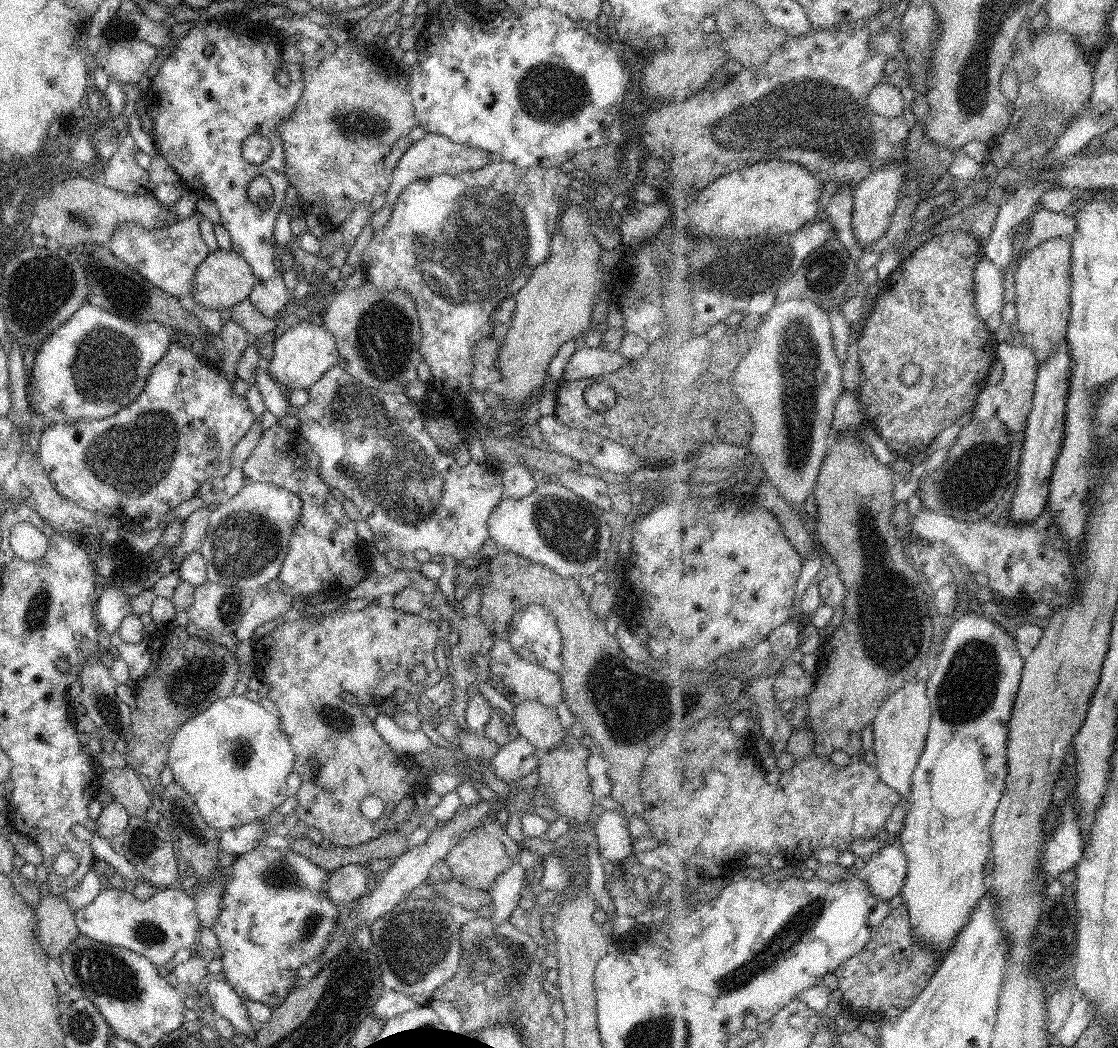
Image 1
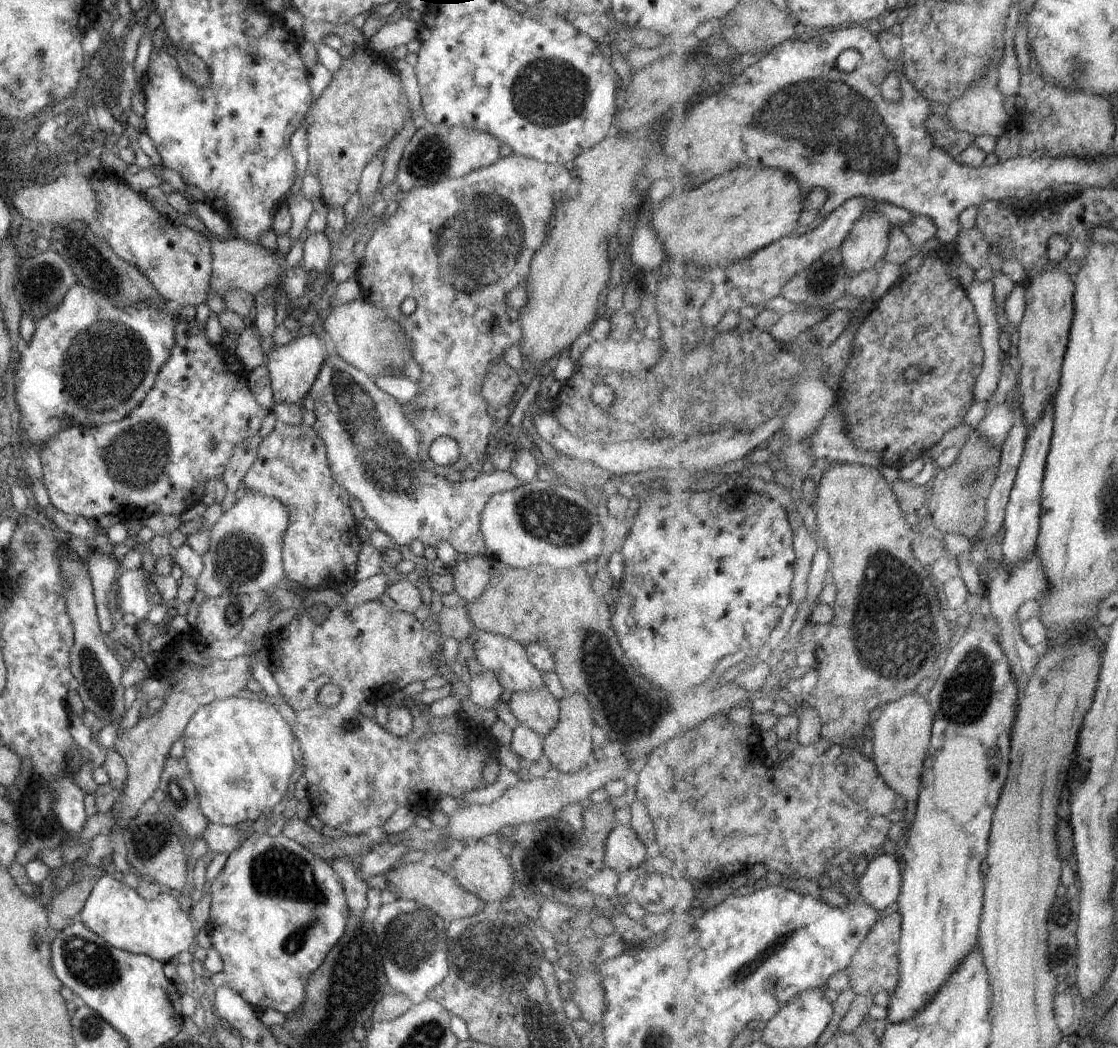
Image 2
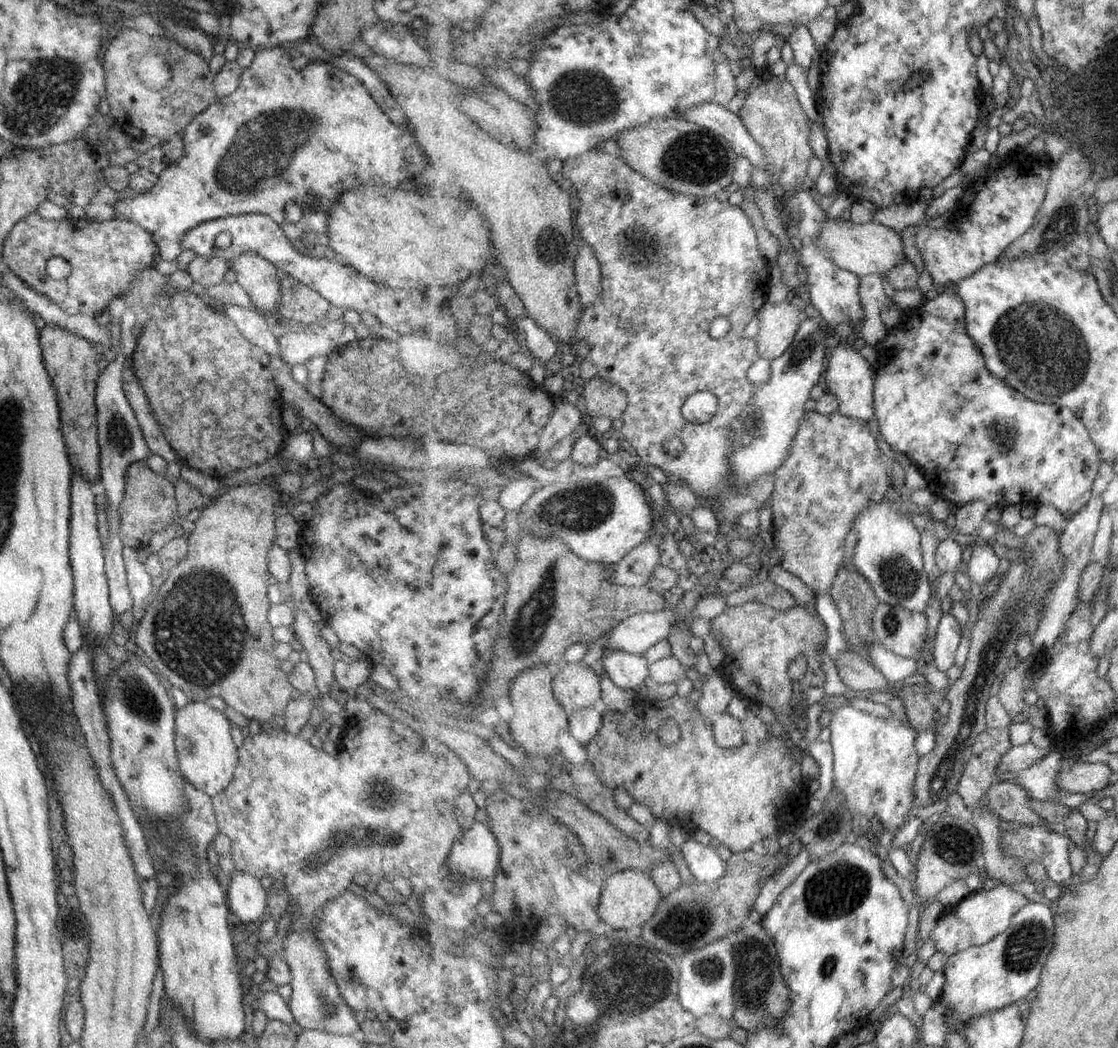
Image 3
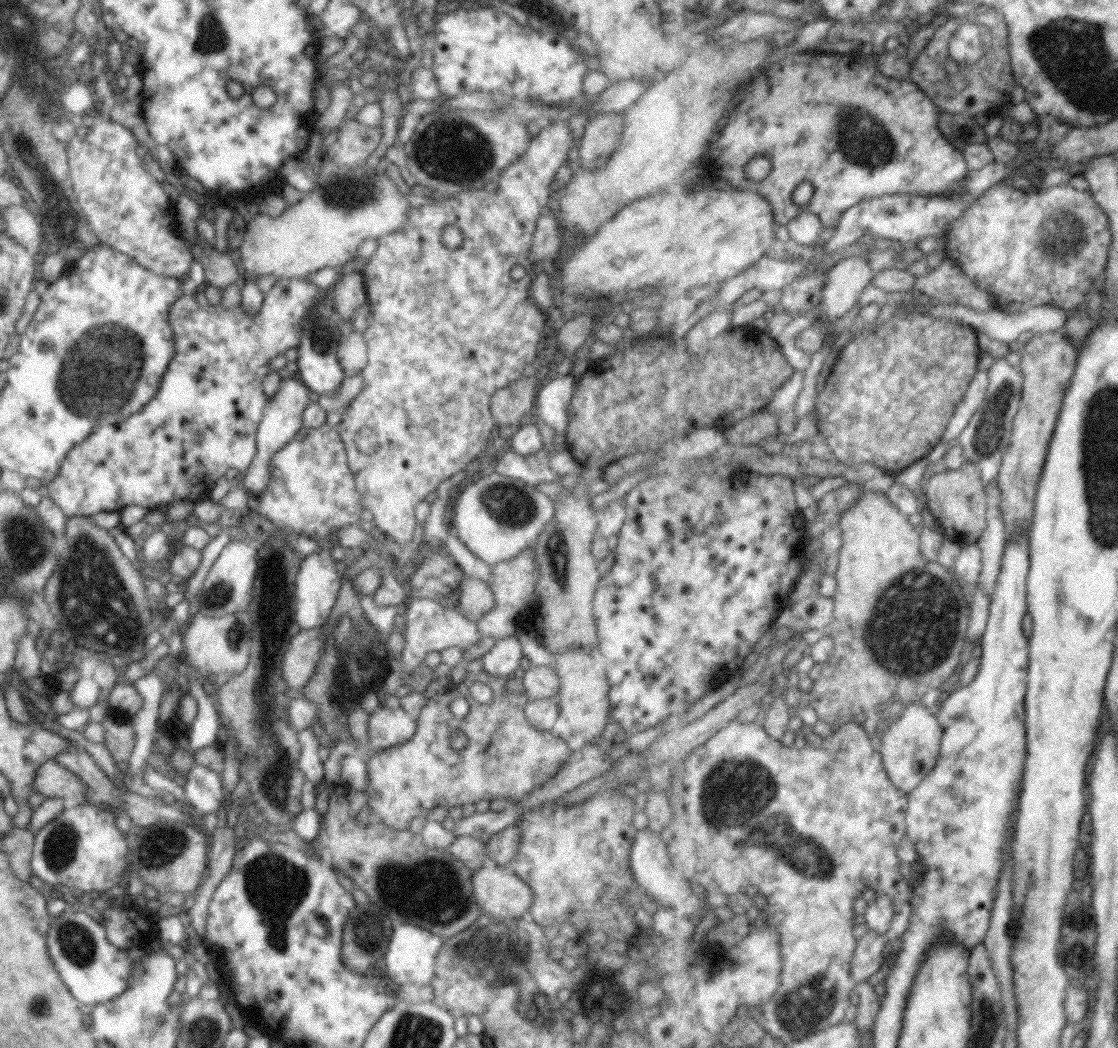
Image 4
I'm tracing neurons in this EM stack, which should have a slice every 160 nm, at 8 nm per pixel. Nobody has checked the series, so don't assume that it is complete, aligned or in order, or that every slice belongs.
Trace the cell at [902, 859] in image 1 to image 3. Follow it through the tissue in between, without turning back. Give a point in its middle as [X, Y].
[245, 899]

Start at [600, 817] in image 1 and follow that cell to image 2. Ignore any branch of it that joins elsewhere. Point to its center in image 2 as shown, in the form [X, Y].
[623, 851]

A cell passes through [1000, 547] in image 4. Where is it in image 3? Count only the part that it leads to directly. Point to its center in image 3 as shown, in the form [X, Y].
[120, 443]

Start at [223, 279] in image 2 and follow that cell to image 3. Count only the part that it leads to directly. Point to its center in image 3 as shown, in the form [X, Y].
[870, 248]

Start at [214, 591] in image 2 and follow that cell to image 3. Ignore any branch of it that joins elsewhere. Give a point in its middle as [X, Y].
[889, 550]

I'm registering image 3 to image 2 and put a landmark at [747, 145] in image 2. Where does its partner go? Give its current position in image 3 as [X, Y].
[367, 152]

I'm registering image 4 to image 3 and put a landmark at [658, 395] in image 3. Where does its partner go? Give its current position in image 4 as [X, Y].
[458, 395]

